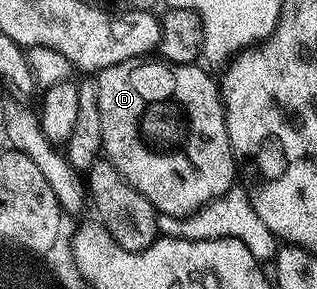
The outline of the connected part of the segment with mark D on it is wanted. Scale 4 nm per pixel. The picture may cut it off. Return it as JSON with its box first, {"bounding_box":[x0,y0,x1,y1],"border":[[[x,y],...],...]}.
{"bounding_box":[95,62,238,216],"border":[[[129,62],[104,68],[95,77],[98,82],[98,111],[102,114],[102,142],[104,143],[102,152],[107,159],[111,160],[113,166],[118,169],[124,180],[134,186],[143,194],[157,213],[169,216],[189,216],[192,212],[198,211],[204,205],[212,200],[218,199],[232,189],[238,180],[238,165],[236,154],[232,151],[230,134],[226,126],[226,109],[222,99],[222,88],[219,83],[216,84],[200,69],[200,66],[176,66],[159,62],[160,64],[144,64],[148,62]]]}

